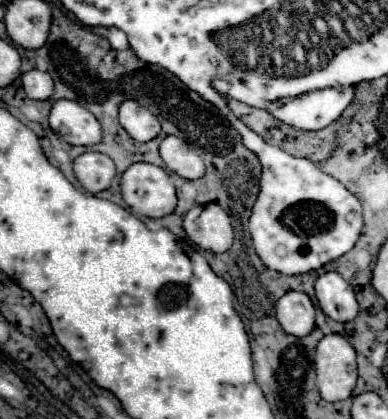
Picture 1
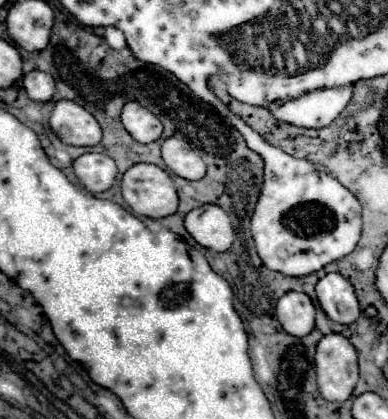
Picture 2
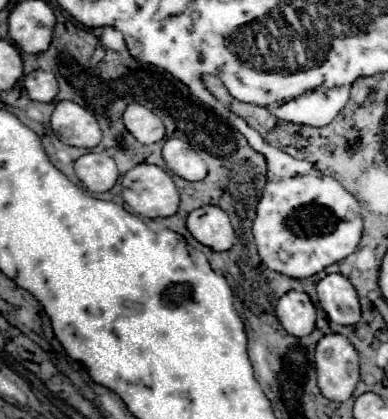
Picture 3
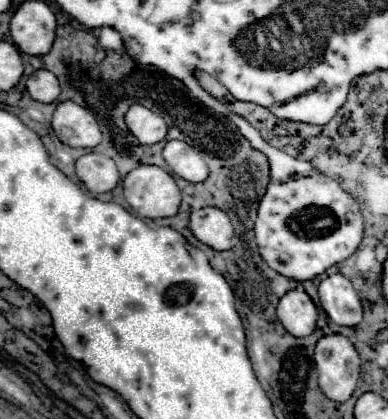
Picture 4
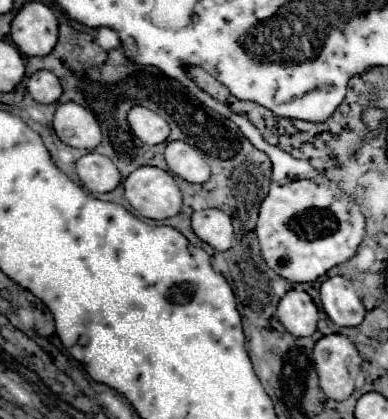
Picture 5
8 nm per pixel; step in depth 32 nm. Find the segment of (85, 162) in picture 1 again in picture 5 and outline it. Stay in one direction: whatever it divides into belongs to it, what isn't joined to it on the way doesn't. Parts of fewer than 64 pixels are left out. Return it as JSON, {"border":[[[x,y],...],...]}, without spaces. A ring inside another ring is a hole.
{"border":[[[88,152],[76,162],[76,174],[92,194],[110,192],[120,184],[120,172],[108,156]]]}

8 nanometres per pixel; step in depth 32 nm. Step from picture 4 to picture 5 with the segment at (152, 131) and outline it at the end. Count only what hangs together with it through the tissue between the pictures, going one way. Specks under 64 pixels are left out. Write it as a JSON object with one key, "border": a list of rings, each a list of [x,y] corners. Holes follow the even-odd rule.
{"border":[[[134,106],[128,112],[128,126],[134,136],[144,140],[144,144],[160,144],[170,134],[168,122],[144,106]]]}

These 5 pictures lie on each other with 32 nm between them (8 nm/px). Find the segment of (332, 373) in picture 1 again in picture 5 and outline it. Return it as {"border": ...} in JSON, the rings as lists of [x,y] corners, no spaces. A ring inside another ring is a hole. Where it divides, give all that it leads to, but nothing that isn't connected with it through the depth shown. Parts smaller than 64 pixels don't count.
{"border":[[[322,336],[314,346],[314,364],[320,388],[328,398],[340,402],[352,396],[362,358],[346,336]]]}

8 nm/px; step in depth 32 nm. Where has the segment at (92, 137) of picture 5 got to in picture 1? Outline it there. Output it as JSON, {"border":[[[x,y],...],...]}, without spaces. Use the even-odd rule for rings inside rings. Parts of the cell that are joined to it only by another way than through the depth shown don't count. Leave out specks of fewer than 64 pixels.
{"border":[[[56,100],[48,120],[50,128],[68,144],[92,146],[102,138],[96,116],[72,100]]]}

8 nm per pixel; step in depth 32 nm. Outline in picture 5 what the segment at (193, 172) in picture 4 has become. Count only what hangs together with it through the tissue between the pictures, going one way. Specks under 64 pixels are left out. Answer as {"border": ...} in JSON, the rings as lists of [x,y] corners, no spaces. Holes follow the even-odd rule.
{"border":[[[168,142],[164,150],[170,172],[192,184],[202,184],[210,178],[206,157],[205,152],[186,142]]]}

